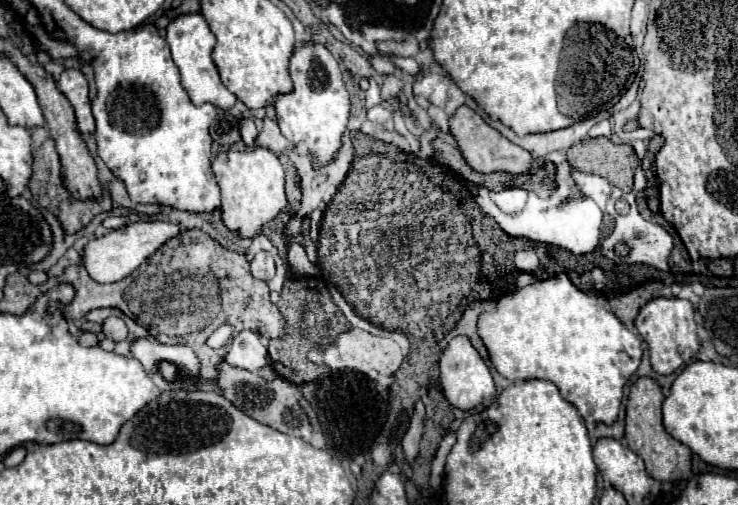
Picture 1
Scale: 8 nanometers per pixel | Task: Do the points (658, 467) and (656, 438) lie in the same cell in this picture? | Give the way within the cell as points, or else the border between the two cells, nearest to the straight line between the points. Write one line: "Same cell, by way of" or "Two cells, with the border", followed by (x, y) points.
Same cell, by way of (665, 456)

